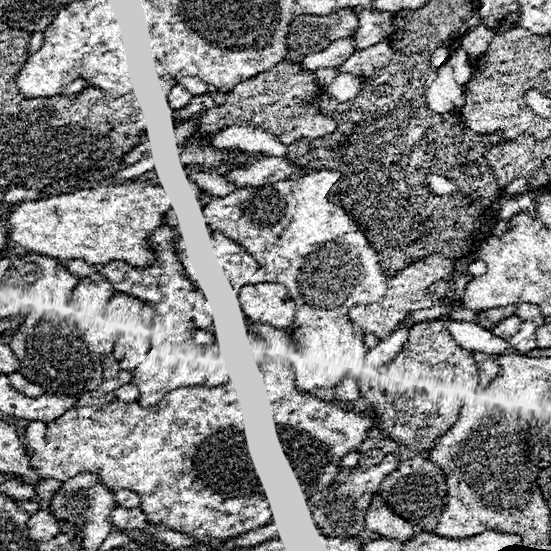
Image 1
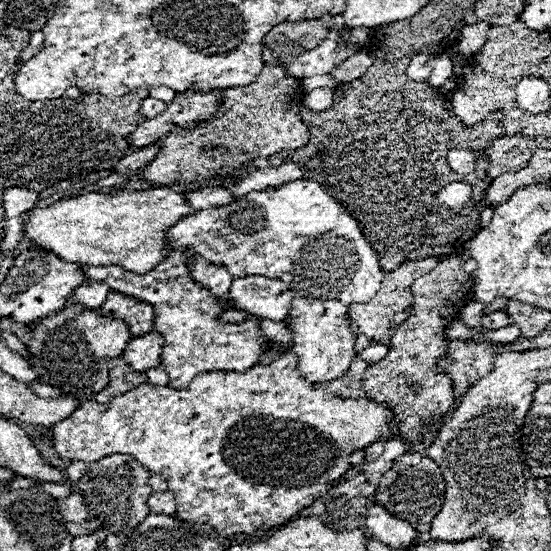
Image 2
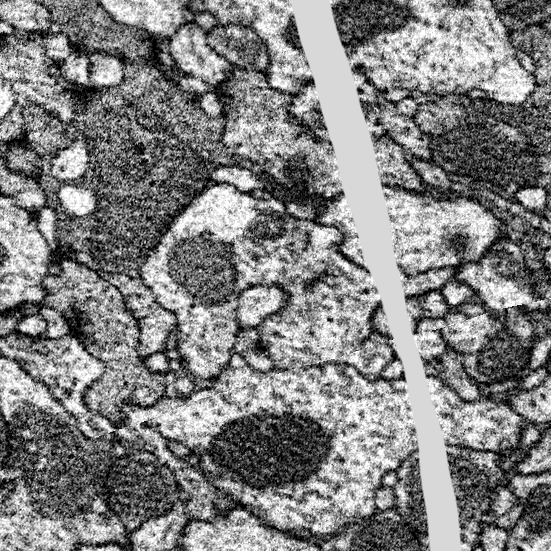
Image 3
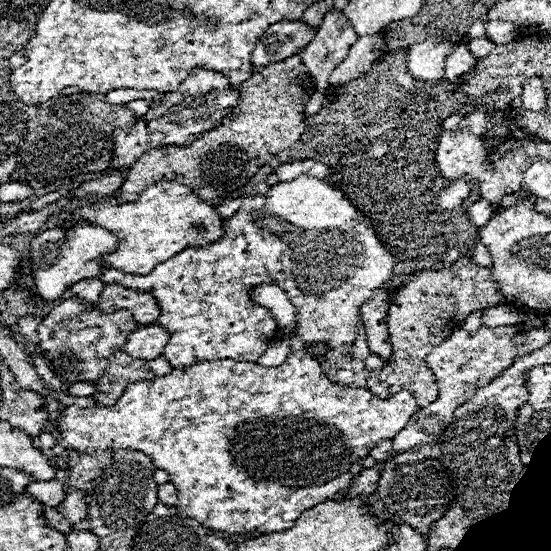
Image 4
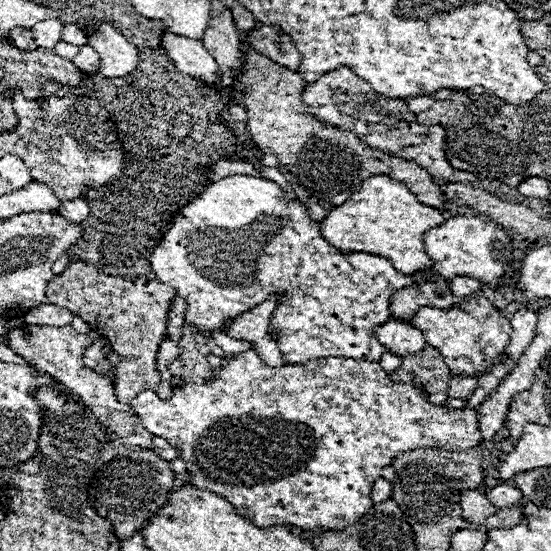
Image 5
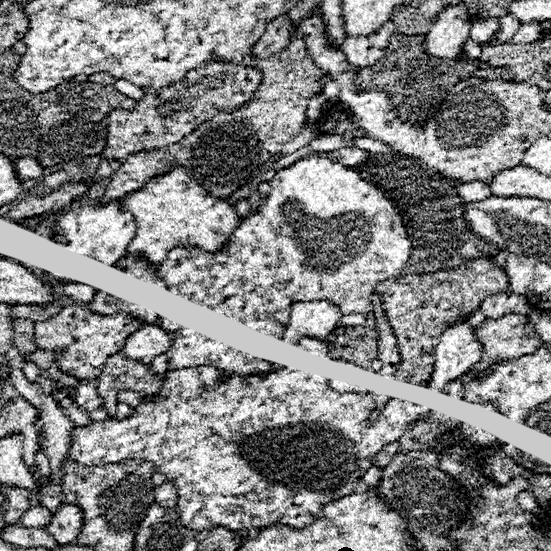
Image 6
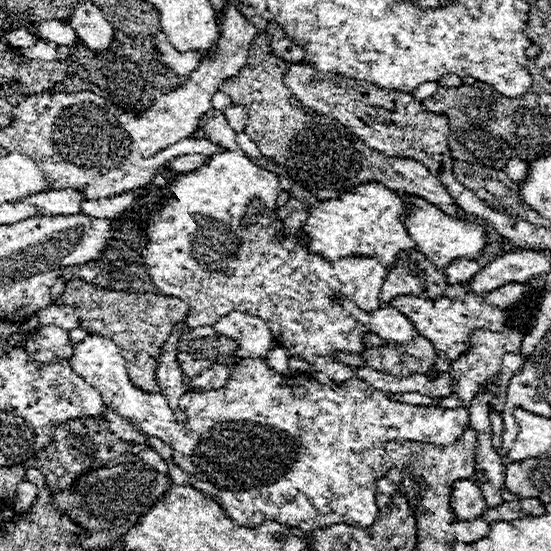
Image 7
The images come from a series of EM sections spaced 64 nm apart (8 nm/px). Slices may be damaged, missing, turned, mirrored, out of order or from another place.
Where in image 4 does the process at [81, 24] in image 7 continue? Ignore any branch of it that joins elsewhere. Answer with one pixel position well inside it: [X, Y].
[426, 61]

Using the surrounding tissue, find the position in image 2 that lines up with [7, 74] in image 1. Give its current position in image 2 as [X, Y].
[10, 75]

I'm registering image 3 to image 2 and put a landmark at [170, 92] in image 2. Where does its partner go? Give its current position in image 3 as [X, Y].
[384, 92]

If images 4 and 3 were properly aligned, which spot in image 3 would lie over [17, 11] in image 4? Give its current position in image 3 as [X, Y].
[527, 13]

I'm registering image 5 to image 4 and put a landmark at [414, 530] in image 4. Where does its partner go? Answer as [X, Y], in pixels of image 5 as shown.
[136, 530]

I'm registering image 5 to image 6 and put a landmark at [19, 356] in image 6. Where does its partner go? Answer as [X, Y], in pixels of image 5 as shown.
[528, 349]

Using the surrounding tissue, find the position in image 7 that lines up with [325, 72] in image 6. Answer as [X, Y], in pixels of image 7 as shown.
[225, 78]

